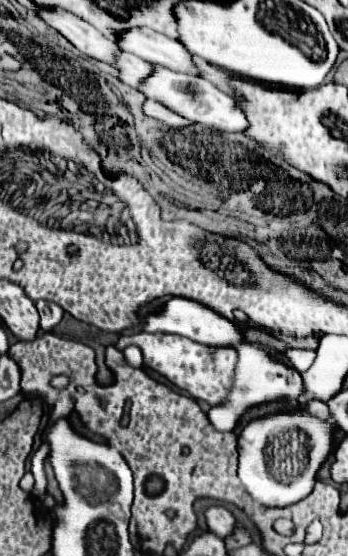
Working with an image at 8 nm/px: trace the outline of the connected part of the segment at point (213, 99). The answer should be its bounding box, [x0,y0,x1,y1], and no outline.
[141,65,249,131]

